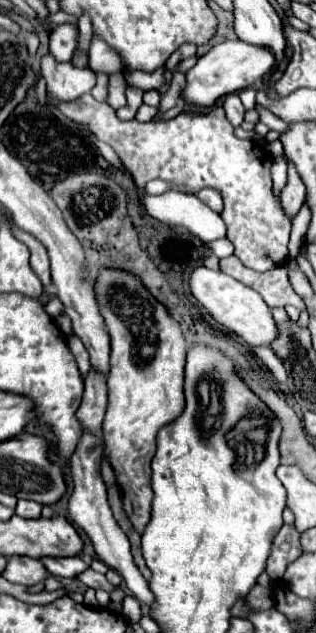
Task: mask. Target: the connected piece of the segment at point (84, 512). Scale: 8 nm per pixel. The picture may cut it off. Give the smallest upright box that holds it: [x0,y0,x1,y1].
[69,432,155,608]

